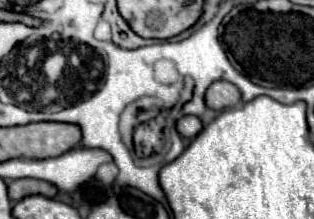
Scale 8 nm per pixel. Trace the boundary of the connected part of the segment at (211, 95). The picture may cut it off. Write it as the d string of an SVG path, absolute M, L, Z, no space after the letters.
M216 81L206 91L206 105L214 111L222 111L240 103L240 91L228 81Z

